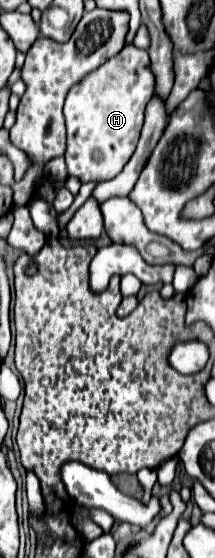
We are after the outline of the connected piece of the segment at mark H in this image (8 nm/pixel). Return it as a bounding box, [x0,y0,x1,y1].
[63,44,155,182]

